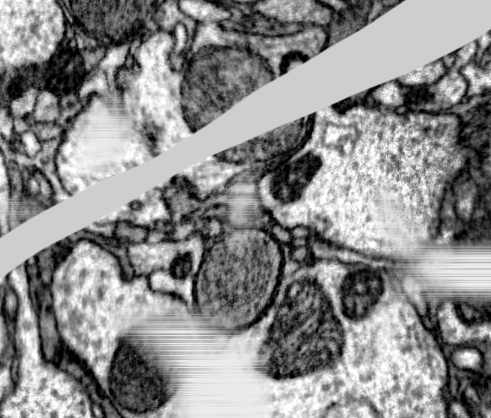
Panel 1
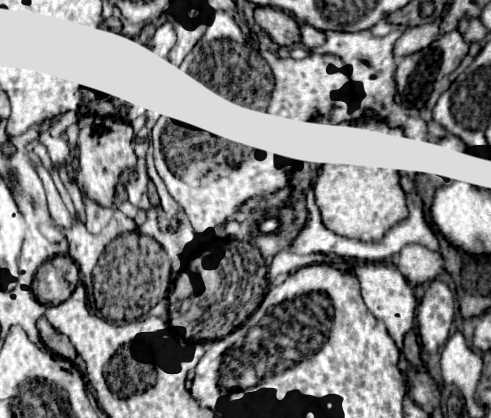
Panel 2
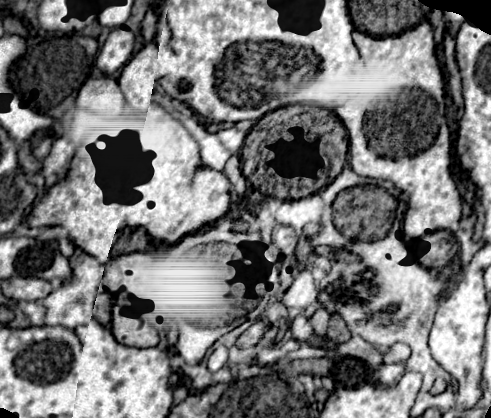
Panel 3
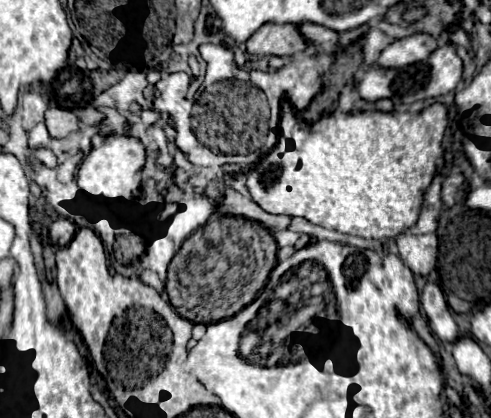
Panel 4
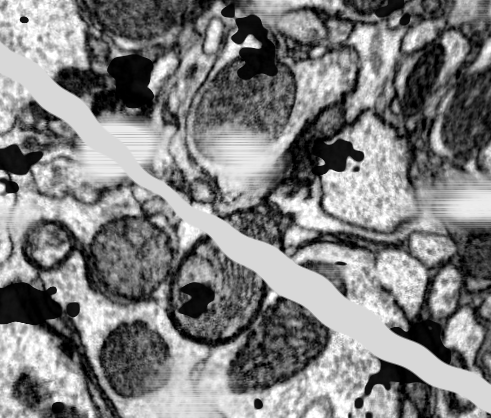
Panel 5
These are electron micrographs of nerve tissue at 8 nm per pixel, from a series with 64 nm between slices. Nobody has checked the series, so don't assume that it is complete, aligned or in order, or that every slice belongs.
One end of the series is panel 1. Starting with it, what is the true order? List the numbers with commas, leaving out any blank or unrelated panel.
1, 4, 3, 5, 2

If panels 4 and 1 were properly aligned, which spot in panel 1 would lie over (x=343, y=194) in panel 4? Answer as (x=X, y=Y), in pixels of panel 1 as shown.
(x=357, y=197)

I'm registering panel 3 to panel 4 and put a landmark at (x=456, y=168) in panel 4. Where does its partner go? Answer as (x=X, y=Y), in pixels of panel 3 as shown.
(x=30, y=162)

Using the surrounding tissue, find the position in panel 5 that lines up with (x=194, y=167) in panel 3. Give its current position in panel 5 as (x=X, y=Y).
(x=313, y=196)

